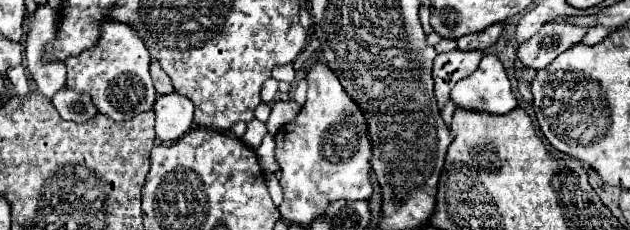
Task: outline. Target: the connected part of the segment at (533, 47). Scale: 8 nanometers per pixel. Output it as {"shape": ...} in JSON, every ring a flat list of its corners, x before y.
{"shape":[[550,21,540,27,540,31,524,41,518,49,518,59,532,69,542,69,550,65,560,53,578,45,588,33,588,27,578,27,572,23]]}

